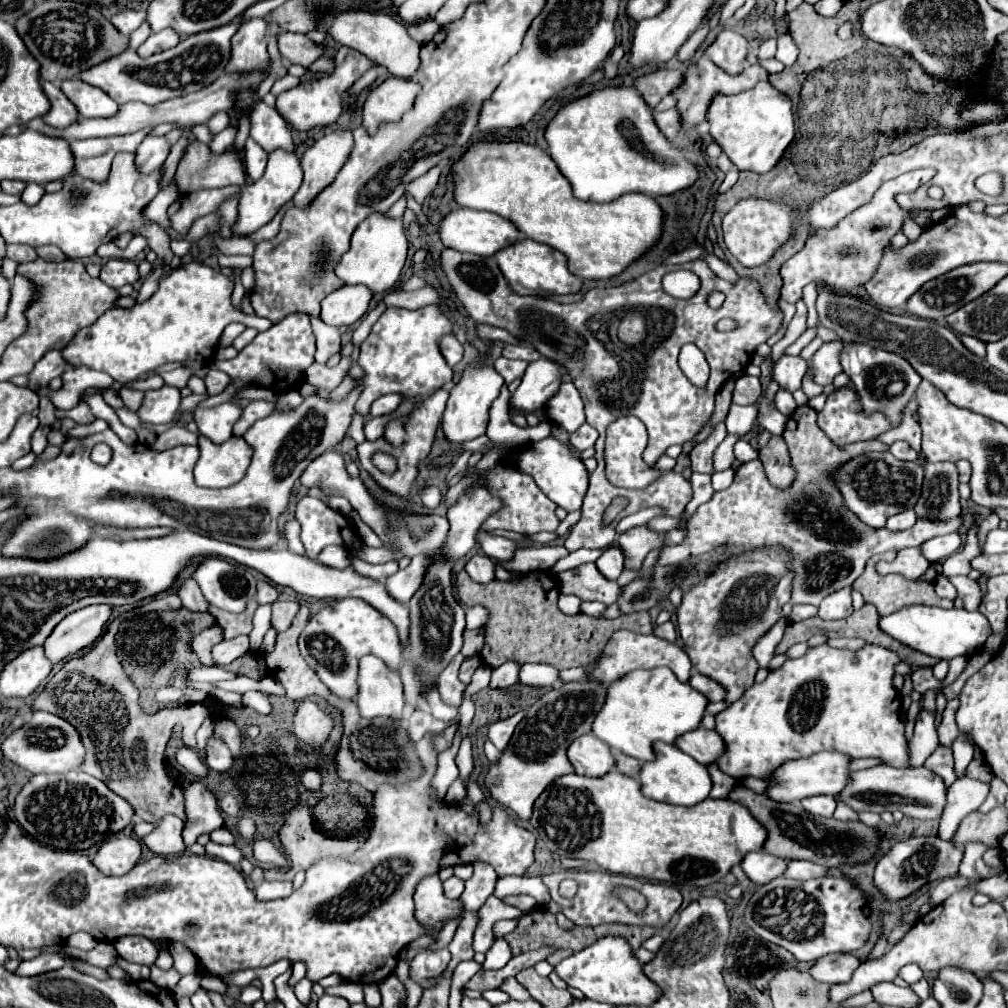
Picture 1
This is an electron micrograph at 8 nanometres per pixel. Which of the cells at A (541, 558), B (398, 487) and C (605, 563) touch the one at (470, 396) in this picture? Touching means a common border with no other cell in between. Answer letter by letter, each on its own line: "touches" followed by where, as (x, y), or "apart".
A: apart
B: touches (444, 408)
C: apart

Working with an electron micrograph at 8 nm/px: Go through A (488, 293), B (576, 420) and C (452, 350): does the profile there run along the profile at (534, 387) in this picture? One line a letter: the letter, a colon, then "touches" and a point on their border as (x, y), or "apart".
A: touches (557, 362)
B: touches (557, 392)
C: apart

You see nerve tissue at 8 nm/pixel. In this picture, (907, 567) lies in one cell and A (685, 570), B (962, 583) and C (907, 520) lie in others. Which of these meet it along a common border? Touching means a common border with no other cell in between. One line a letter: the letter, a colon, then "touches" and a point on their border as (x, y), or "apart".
A: touches (908, 547)
B: apart
C: apart

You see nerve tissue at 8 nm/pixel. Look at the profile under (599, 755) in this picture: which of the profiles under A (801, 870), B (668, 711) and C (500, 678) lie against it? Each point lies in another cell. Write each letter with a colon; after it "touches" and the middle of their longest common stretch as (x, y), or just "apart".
A: apart
B: touches (601, 740)
C: apart

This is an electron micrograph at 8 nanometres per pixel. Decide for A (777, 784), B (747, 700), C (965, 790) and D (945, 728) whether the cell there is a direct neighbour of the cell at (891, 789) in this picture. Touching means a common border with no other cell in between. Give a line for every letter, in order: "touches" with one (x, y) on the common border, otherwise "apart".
A: touches (844, 786)
B: touches (896, 766)
C: touches (944, 804)
D: apart

